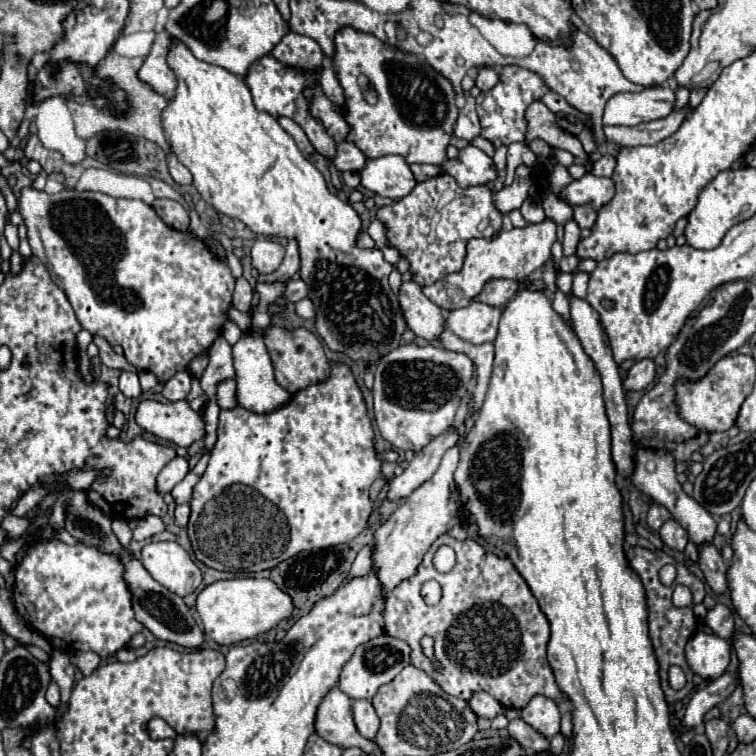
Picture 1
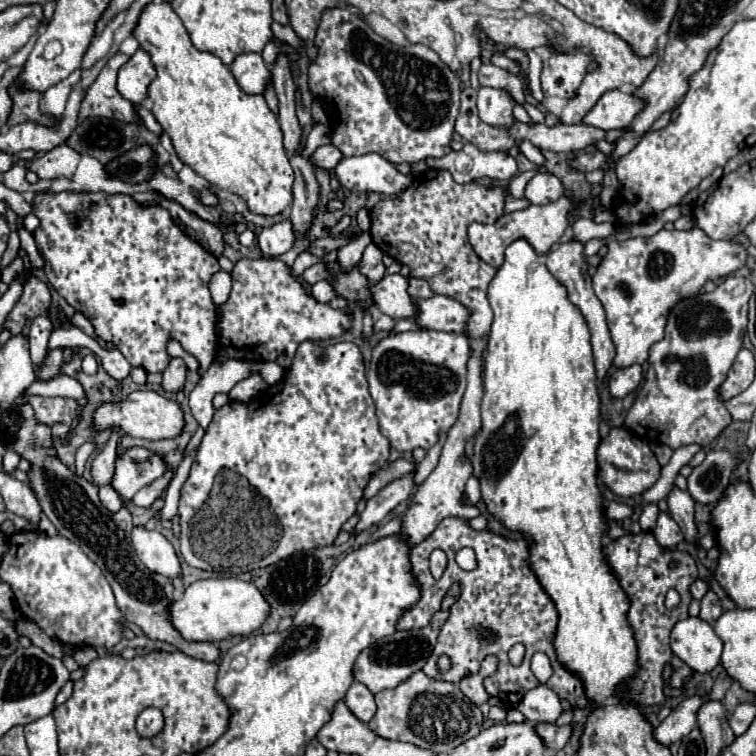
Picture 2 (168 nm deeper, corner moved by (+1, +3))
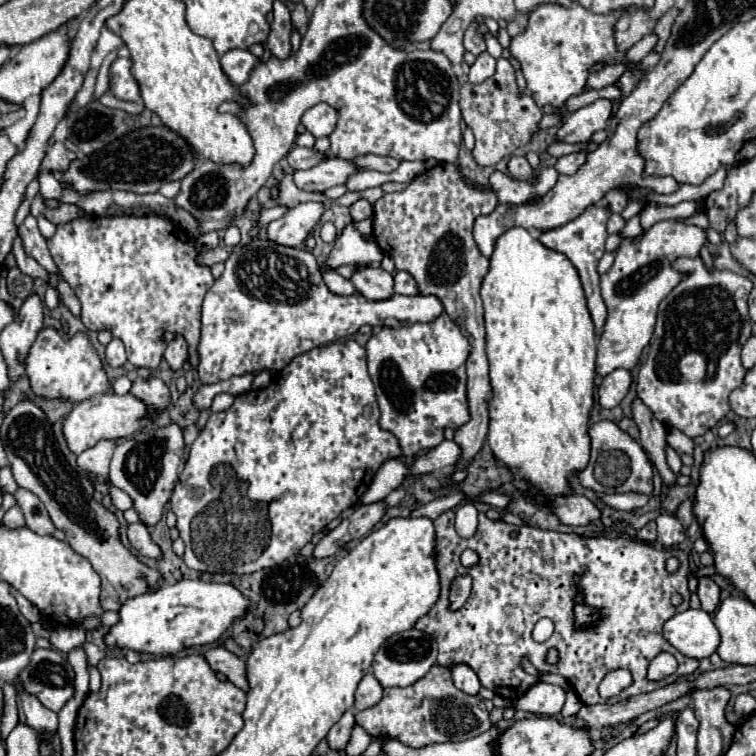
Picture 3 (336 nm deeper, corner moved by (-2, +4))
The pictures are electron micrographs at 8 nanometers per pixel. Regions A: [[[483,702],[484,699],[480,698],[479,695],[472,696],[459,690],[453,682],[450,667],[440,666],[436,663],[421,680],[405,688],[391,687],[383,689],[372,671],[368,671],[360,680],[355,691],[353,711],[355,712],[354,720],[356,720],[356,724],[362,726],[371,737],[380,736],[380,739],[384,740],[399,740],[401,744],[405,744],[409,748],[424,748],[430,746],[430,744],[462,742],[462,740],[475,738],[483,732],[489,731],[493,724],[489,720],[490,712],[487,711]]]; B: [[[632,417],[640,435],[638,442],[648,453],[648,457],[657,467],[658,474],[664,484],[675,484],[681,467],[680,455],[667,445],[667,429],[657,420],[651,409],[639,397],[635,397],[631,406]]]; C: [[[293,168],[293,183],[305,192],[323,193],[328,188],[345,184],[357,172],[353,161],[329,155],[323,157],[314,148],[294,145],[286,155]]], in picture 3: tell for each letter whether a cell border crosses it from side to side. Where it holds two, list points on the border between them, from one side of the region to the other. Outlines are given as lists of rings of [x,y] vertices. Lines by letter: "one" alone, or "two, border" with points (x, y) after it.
A: two, border (384, 689), (380, 698), (371, 707), (355, 712)
B: two, border (667, 446), (664, 448), (666, 463), (677, 475)
C: two, border (324, 157), (319, 163), (311, 167), (294, 171)

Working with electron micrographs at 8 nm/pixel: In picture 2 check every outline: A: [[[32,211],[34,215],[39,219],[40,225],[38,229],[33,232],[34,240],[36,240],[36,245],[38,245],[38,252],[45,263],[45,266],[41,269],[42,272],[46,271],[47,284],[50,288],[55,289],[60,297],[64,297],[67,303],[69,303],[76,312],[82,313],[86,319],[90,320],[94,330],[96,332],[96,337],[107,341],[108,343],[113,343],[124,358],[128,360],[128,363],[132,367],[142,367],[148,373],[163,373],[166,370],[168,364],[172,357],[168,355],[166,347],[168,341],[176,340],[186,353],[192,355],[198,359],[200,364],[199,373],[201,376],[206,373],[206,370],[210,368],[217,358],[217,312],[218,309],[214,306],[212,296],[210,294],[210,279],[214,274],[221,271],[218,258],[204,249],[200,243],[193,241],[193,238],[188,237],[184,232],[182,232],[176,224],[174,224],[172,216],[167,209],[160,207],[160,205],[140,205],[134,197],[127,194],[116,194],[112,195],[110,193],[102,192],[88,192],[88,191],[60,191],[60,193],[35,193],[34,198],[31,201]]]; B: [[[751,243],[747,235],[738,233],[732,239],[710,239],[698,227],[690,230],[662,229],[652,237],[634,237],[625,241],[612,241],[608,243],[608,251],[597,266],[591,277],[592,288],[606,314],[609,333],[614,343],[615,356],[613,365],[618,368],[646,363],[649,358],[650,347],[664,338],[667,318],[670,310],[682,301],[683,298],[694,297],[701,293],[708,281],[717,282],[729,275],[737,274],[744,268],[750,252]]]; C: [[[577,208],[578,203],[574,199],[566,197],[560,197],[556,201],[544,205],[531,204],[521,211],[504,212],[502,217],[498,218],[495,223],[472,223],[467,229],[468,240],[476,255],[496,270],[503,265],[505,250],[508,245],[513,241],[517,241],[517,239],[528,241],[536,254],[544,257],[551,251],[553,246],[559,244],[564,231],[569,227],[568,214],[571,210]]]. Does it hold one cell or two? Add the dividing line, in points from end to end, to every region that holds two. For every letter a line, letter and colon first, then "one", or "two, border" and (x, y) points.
A: one
B: one
C: one

